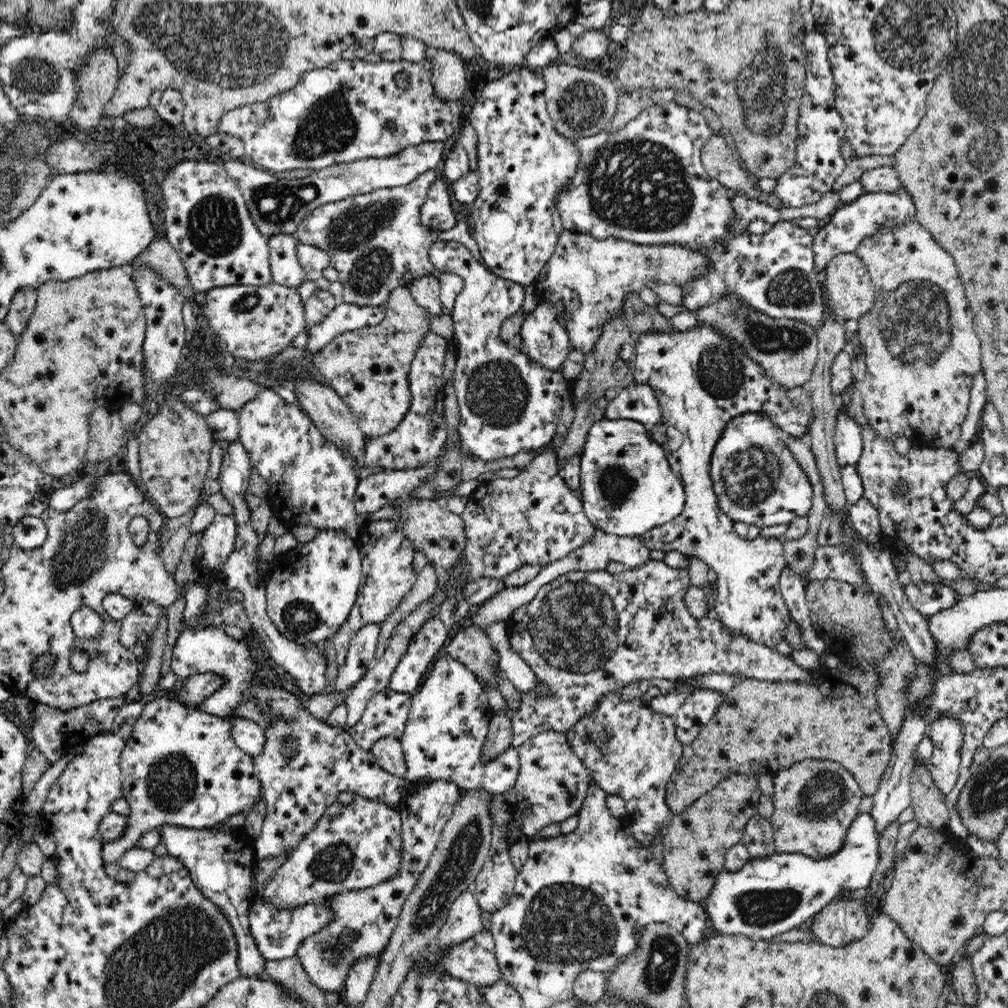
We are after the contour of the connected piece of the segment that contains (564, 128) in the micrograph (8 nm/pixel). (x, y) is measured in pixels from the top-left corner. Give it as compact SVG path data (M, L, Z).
M568 64L544 67L539 73L545 82L547 111L558 133L576 142L608 130L619 100L619 83L612 74L604 76Z

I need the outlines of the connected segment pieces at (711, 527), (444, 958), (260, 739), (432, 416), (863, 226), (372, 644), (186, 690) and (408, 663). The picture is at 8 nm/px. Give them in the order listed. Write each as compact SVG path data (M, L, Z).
M697 321L694 328L688 330L650 330L640 332L633 351L635 382L647 382L656 393L662 407L663 421L651 426L649 433L665 450L668 462L674 474L682 481L685 502L684 508L676 518L669 520L645 532L641 539L650 550L664 552L682 552L690 559L696 558L706 563L717 574L714 590L715 606L713 617L720 620L723 626L731 631L732 636L744 636L749 642L756 642L772 650L784 640L790 626L790 610L781 595L779 576L787 564L782 555L782 542L776 537L756 537L749 541L739 537L734 530L734 521L720 509L714 494L710 478L710 458L716 450L718 438L732 418L746 413L762 413L777 424L783 435L807 440L807 432L813 419L814 407L812 397L801 387L784 388L768 378L766 371L737 343L729 334L723 334L715 326L708 326Z
M482 929L466 942L442 953L439 964L454 978L476 987L491 987L504 980L496 956L495 940L488 929Z
M240 717L233 718L232 739L245 754L255 757L266 746L265 730L256 722Z
M435 333L424 334L416 354L411 362L410 376L410 409L400 424L382 436L364 438L364 456L362 467L380 468L382 470L400 470L424 466L436 460L447 442L447 424L444 413L444 383L442 383L442 366L448 341Z
M902 189L896 194L865 193L855 202L843 204L831 215L830 221L813 236L813 252L815 268L823 275L828 264L840 254L854 253L856 246L868 234L874 234L884 224L902 224L910 218L916 218L916 209L909 193Z
M368 624L355 633L347 651L346 663L338 667L334 687L327 691L341 693L360 682L379 657L377 646L380 632L380 625Z
M212 672L190 676L180 686L182 688L180 702L183 702L184 705L203 702L206 697L216 692L224 684L228 684L228 679Z
M438 616L429 619L400 658L389 687L400 693L413 694L417 691L420 678L428 674L435 662L434 658L443 652L444 642L450 637L451 631Z

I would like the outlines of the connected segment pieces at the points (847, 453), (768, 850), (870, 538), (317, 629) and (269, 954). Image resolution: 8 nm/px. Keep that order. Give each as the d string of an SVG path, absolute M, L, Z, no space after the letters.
M840 413L837 416L835 435L834 435L834 453L836 453L836 465L838 468L846 466L854 461L856 454L860 449L860 442L862 441L862 435L860 434L860 425Z
M759 813L748 820L741 841L751 856L768 856L775 852L772 825Z
M862 496L853 505L848 506L849 520L857 534L869 543L882 541L881 524L879 512L876 507Z
M323 529L316 537L304 544L298 544L288 552L287 556L280 556L272 569L266 575L266 588L264 595L267 599L267 614L276 629L284 637L296 643L306 645L331 639L347 620L356 594L360 586L361 556L357 547L357 541L345 530Z
M257 899L257 903L250 907L250 934L254 937L254 943L256 943L256 949L260 951L260 956L269 963L296 956L298 946L302 944L304 938L324 928L330 922L330 918L332 918L330 909L320 903L304 905L297 909L278 909L274 905L262 903L262 900Z

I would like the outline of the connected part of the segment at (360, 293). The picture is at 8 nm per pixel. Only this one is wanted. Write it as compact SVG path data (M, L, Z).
M428 170L411 184L380 188L370 194L328 202L303 218L295 236L300 243L319 246L332 259L331 266L340 273L339 281L344 286L345 303L380 306L387 302L395 288L406 287L420 277L434 275L440 281L443 314L451 314L455 298L465 286L465 279L453 273L441 274L430 261L431 246L440 241L456 241L464 243L477 262L483 263L484 258L475 239L474 228L467 222L467 216L472 216L472 206L450 230L432 230L422 224L421 208L435 180L435 170Z

